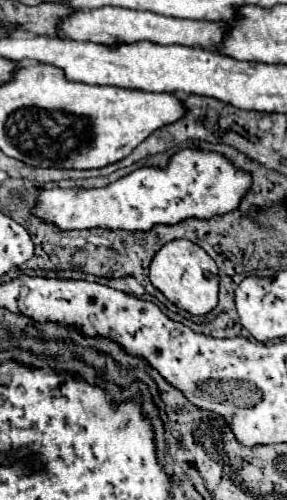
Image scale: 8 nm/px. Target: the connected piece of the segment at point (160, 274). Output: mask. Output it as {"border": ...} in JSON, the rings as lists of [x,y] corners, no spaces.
{"border":[[[188,239],[168,241],[156,251],[150,263],[150,281],[168,301],[192,315],[206,315],[218,303],[218,267],[200,245]]]}

